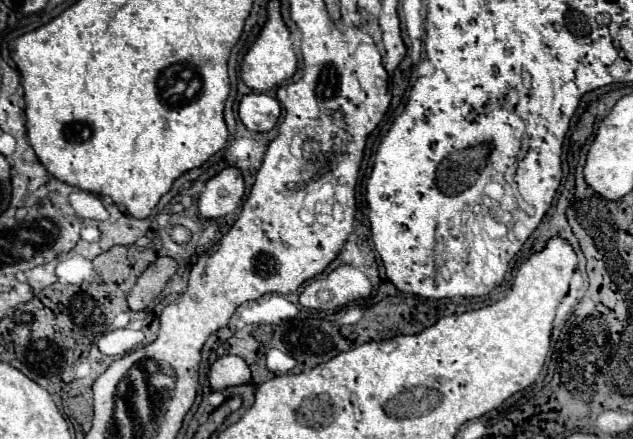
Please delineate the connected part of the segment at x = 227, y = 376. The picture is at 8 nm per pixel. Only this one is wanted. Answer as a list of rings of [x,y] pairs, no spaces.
[[[222,356],[212,364],[208,378],[210,378],[210,386],[214,390],[224,390],[230,386],[250,382],[250,370],[242,358]]]

